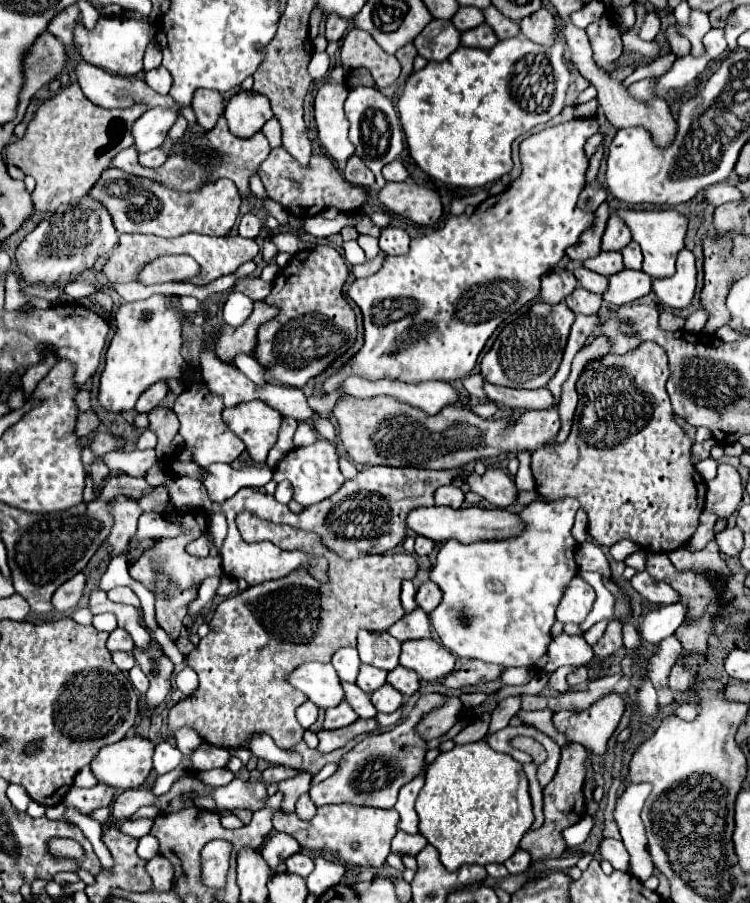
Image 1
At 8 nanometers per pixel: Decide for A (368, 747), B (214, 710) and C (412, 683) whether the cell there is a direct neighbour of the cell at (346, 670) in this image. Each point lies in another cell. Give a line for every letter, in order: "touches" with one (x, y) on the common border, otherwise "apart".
A: apart
B: touches (339, 649)
C: apart

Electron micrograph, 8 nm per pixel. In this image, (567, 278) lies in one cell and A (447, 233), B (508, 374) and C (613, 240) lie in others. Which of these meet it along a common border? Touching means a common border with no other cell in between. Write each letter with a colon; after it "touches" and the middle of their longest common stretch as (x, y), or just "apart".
A: touches (540, 281)
B: touches (551, 303)
C: apart

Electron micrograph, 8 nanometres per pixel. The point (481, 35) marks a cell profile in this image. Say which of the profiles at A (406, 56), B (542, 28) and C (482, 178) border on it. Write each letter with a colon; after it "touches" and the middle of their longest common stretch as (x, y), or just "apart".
A: apart
B: apart
C: touches (479, 47)

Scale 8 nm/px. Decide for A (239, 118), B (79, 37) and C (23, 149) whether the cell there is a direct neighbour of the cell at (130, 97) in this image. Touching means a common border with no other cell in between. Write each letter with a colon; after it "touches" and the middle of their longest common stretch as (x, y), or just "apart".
A: apart
B: touches (109, 72)
C: touches (105, 107)

